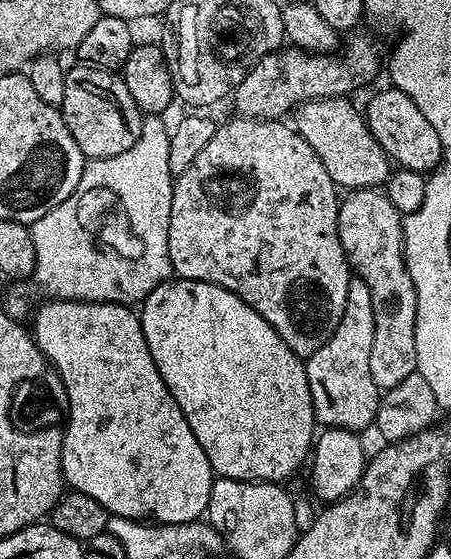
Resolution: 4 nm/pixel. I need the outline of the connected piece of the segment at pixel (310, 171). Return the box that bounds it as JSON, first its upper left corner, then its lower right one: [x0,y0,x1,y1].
[169,115,353,359]

